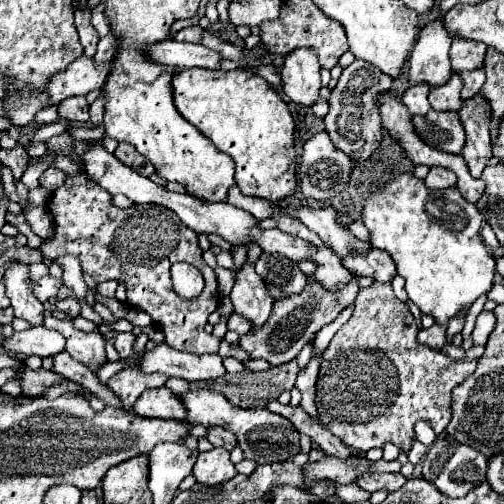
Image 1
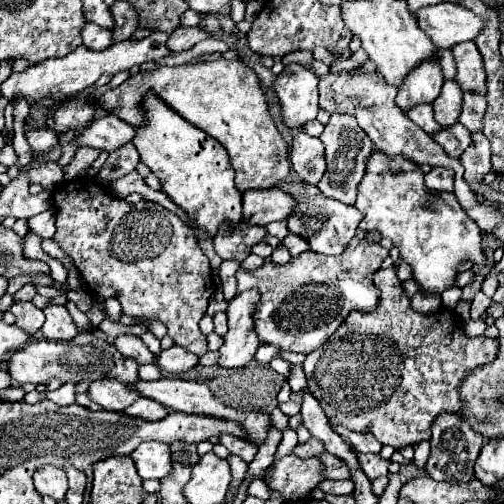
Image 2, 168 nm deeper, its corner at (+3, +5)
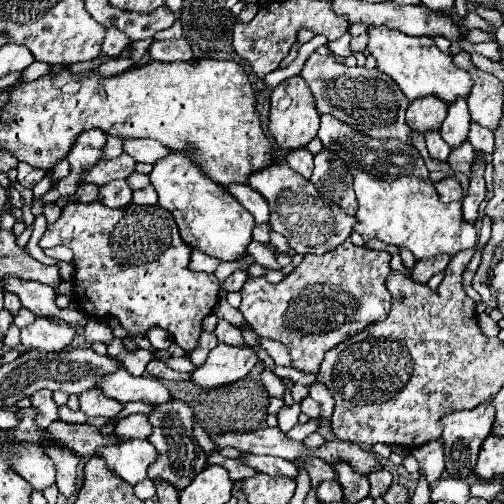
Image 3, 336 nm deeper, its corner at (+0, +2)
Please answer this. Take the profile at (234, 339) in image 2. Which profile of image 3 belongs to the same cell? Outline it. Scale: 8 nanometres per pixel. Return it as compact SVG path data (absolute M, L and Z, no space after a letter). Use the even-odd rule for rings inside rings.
M220 342L210 352L206 364L192 374L192 380L204 388L230 384L244 378L256 362L258 356L250 346L228 346Z

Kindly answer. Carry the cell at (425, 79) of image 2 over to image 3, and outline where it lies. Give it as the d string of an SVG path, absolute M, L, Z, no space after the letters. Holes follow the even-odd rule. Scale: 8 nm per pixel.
M424 96L410 102L406 110L406 122L416 132L438 130L442 126L442 120L446 118L446 110L448 104L438 96Z

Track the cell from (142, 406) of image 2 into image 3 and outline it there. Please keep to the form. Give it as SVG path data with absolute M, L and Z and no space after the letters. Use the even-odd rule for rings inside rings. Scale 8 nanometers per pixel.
M130 414L126 418L120 418L114 434L120 438L148 438L152 432L152 424L148 422L146 414Z

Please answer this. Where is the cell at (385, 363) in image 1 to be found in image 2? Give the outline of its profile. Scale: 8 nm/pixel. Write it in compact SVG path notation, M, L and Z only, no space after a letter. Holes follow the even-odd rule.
M395 267L379 269L379 271L375 273L375 287L381 289L381 301L379 301L379 305L375 307L375 311L371 311L371 313L351 311L349 317L343 321L343 325L327 339L327 343L321 345L319 349L315 349L313 353L309 353L309 355L305 357L305 361L303 361L301 367L303 367L303 373L305 373L305 377L307 377L311 395L321 403L321 407L323 407L323 411L325 411L325 415L327 415L327 419L329 419L331 423L343 425L343 427L347 427L349 431L357 431L357 433L365 433L365 431L369 429L381 445L391 445L391 447L395 447L395 449L401 449L401 447L407 447L407 445L417 445L419 441L429 441L429 439L431 439L431 423L433 423L433 419L435 419L437 415L441 415L441 413L457 413L457 411L461 409L461 395L459 395L459 385L461 385L461 381L463 381L467 375L471 375L475 369L491 363L491 361L495 359L495 355L497 355L499 343L497 343L497 339L489 339L489 337L485 337L485 335L469 339L469 337L465 335L465 331L463 331L463 325L461 325L459 315L457 315L455 311L451 311L451 309L441 307L441 313L431 313L431 315L423 315L423 313L413 311L411 299L409 299L409 295L405 295L403 283L401 283L399 277L395 275Z

